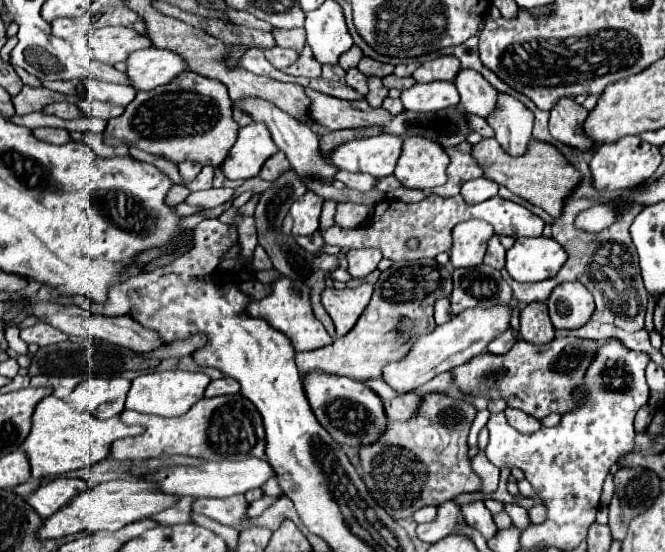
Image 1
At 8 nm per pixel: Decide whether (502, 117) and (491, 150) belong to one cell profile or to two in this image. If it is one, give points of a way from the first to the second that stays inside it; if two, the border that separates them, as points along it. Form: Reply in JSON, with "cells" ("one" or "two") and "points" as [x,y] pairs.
{"cells":"two","points":[[494,138],[512,156],[524,155],[528,142],[532,138]]}

